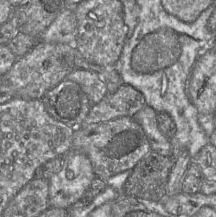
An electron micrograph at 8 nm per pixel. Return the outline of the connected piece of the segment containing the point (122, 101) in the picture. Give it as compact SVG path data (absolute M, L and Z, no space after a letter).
M123 83L116 92L92 105L79 127L108 122L120 117L132 117L146 105L144 95L133 86Z

